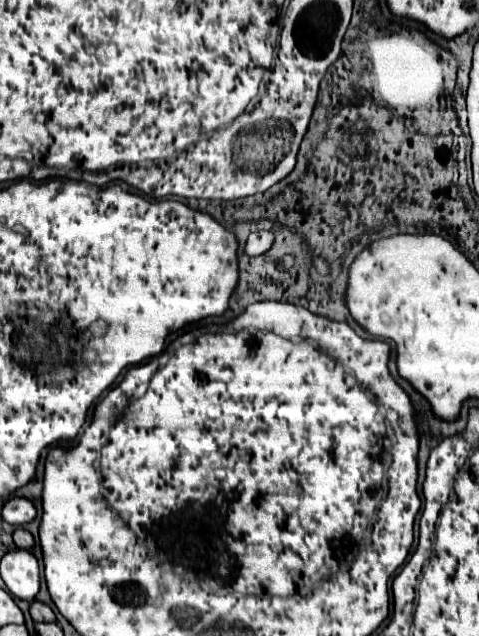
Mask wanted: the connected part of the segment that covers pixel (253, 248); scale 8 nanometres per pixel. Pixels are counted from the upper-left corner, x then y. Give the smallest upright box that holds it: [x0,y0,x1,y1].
[245,230,273,256]

